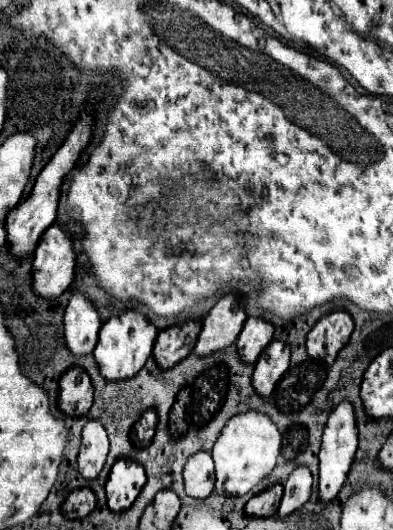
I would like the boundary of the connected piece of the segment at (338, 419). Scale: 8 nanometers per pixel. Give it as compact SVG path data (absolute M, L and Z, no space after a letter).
M342 402L330 414L328 424L326 424L326 430L324 430L324 436L322 436L322 450L320 450L320 486L318 486L318 494L320 494L320 502L324 506L332 504L332 500L336 500L340 488L344 486L346 476L350 472L350 466L354 462L356 448L358 448L358 430L356 430L356 420L354 420L354 412L352 412L352 404L350 402Z

